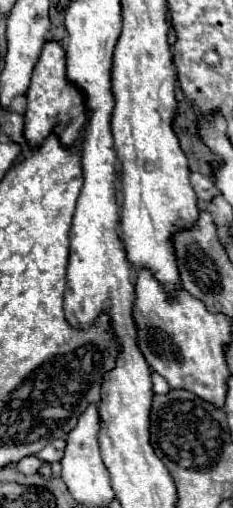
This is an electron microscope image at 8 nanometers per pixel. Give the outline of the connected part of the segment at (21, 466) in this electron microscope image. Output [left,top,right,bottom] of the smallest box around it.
[16,455,42,475]

